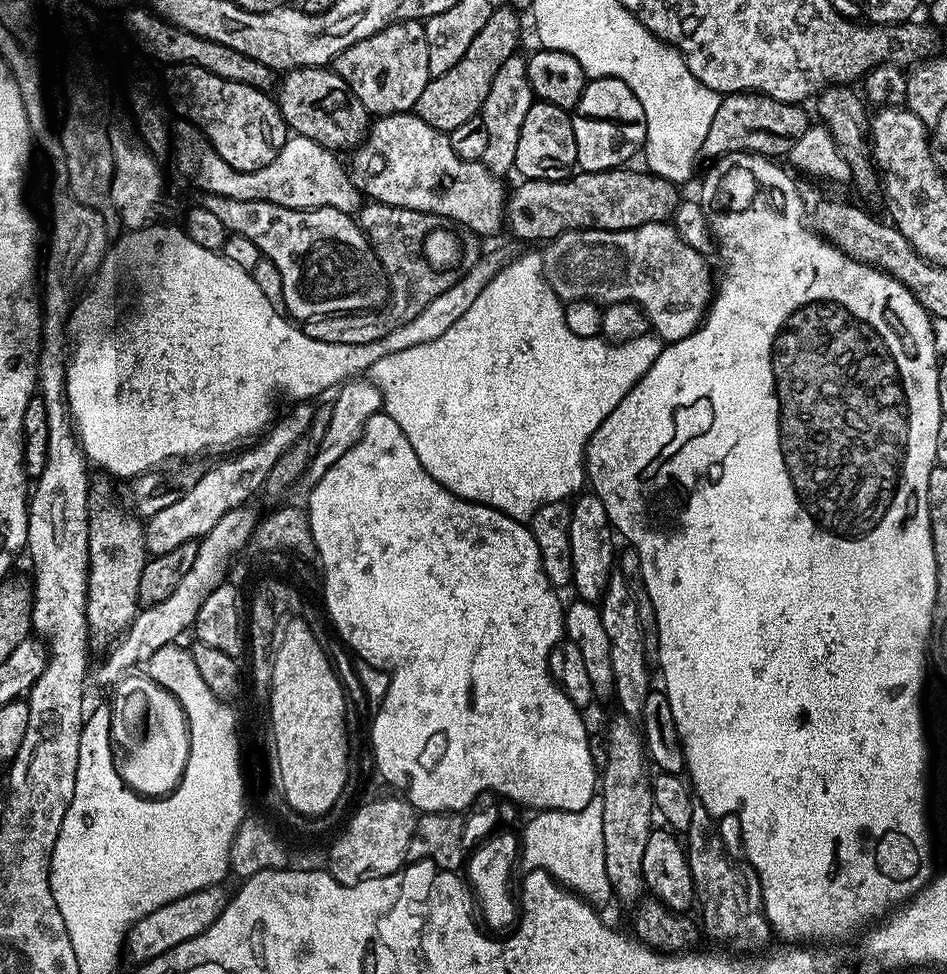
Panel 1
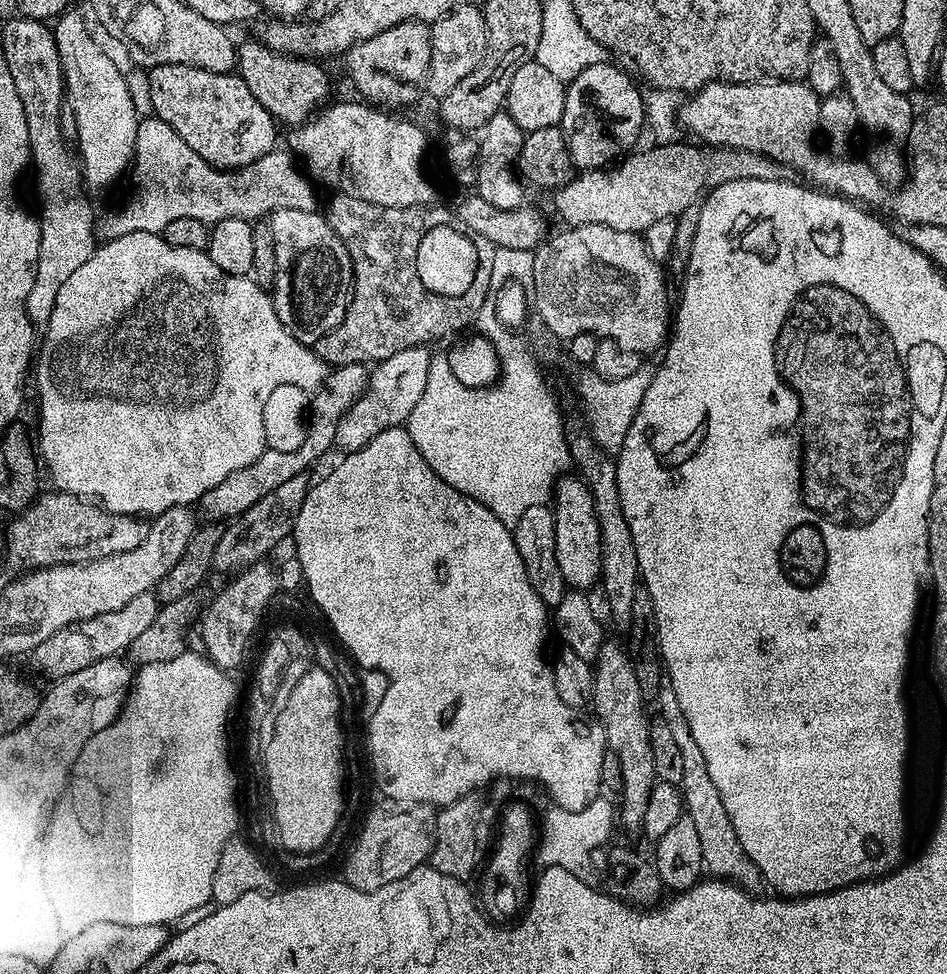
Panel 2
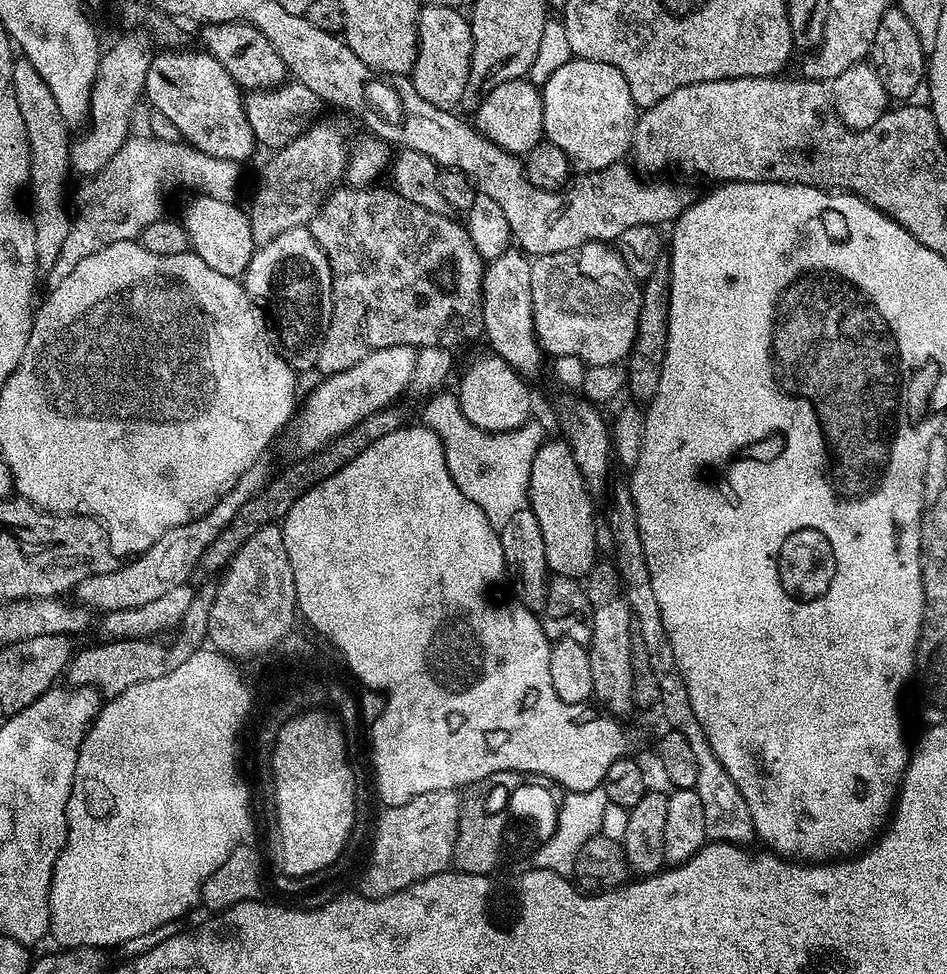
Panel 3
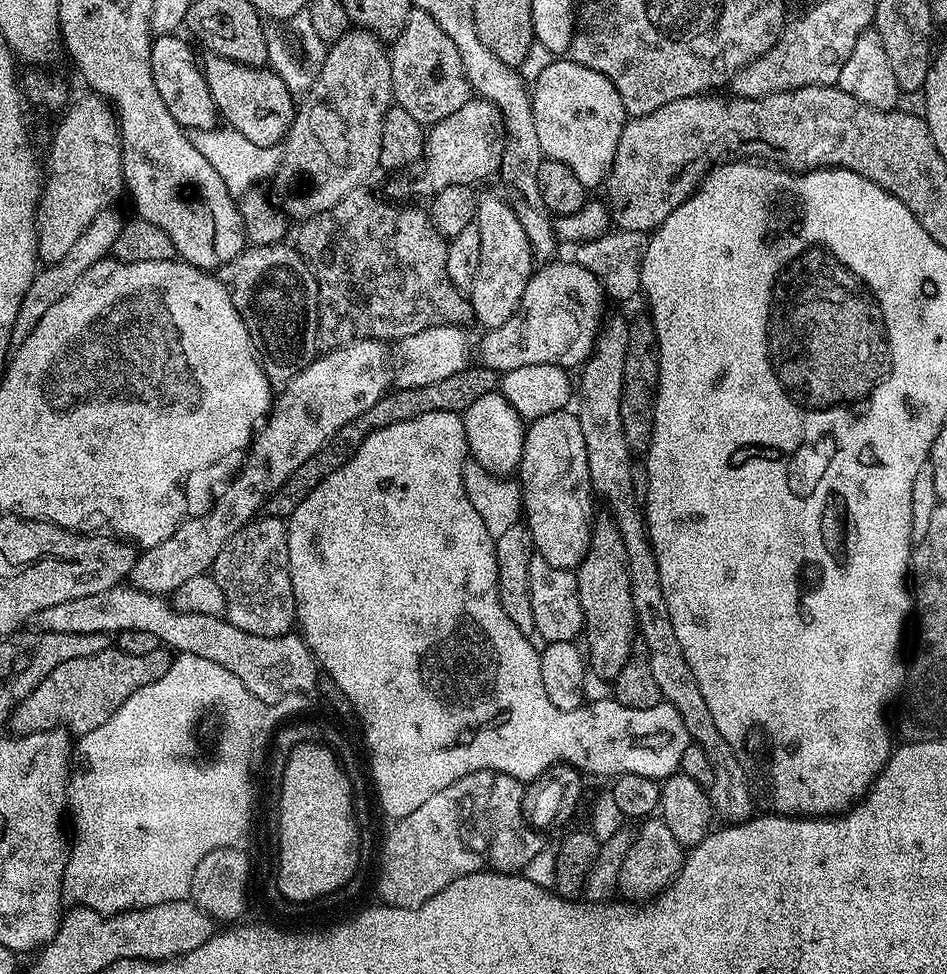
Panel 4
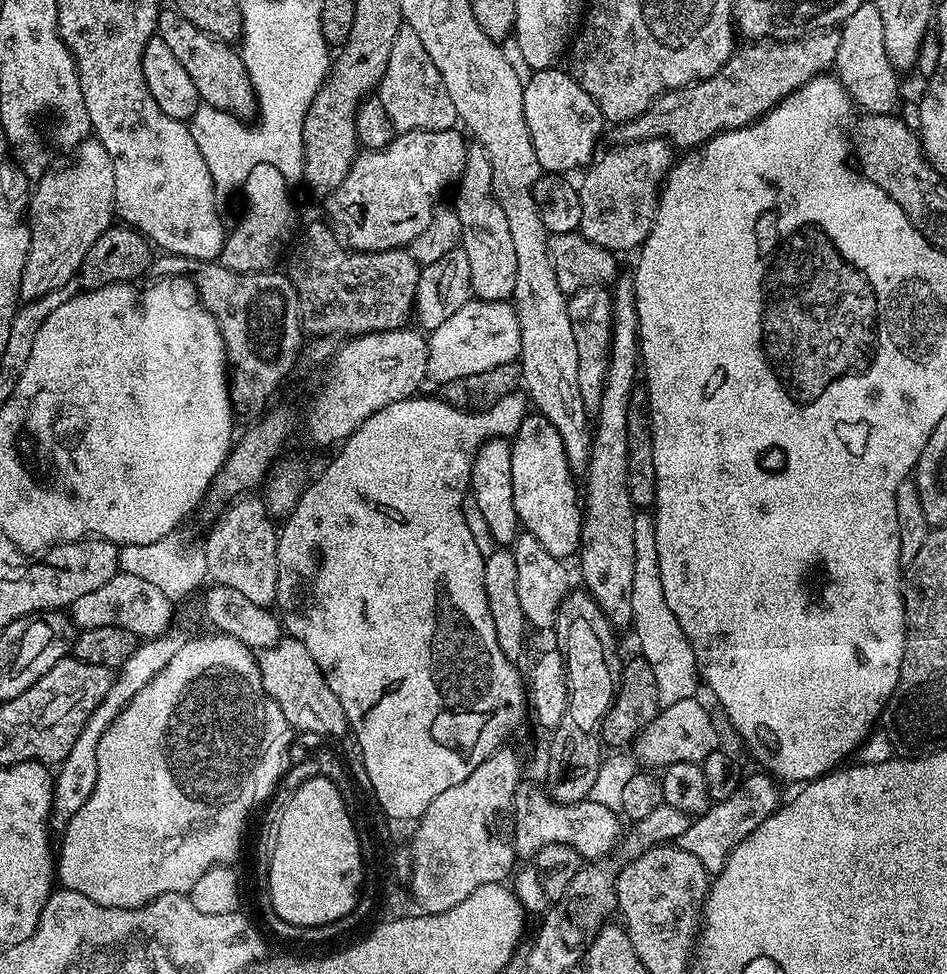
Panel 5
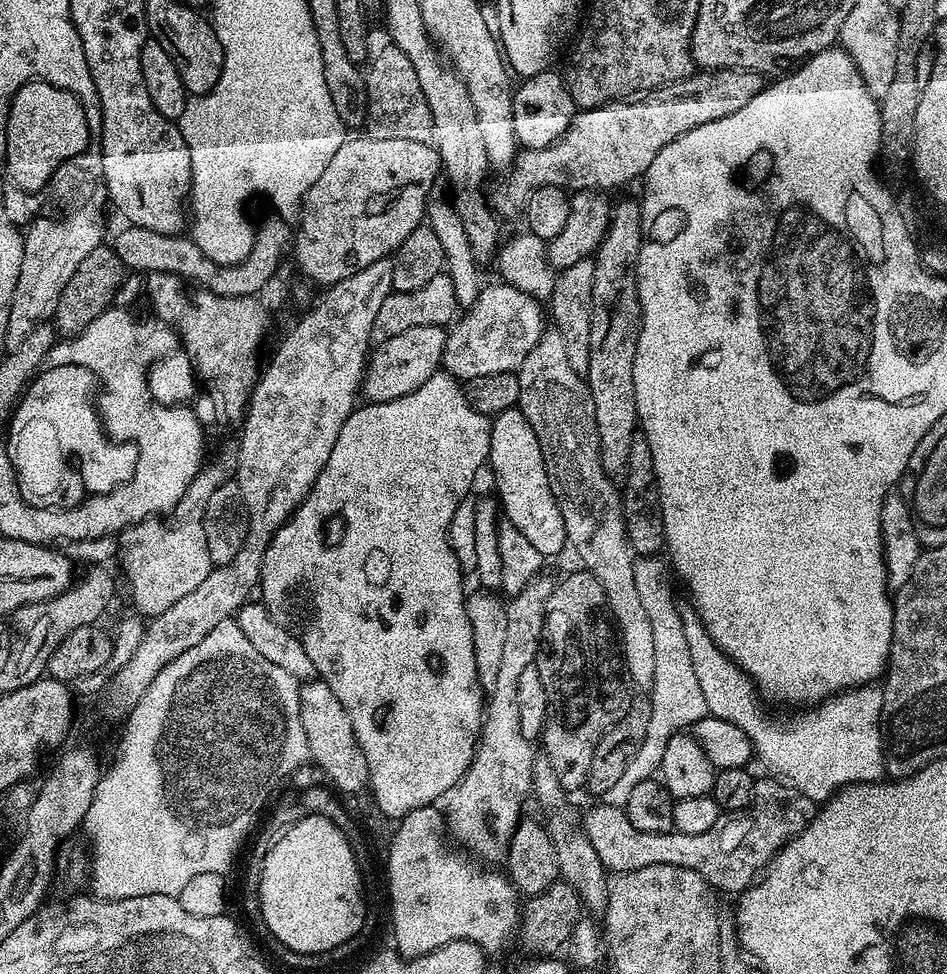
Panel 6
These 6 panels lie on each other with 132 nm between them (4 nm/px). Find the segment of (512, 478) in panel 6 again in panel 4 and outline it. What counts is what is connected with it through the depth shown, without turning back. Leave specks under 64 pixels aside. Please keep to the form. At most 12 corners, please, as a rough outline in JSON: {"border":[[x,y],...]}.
{"border":[[575,411],[527,425],[518,483],[535,551],[579,568],[594,493]]}

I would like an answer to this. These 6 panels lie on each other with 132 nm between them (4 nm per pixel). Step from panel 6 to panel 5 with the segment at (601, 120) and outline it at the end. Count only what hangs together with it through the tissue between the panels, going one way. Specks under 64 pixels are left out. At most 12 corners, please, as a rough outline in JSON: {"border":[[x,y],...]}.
{"border":[[839,31],[752,42],[620,140],[691,150],[835,65]]}

